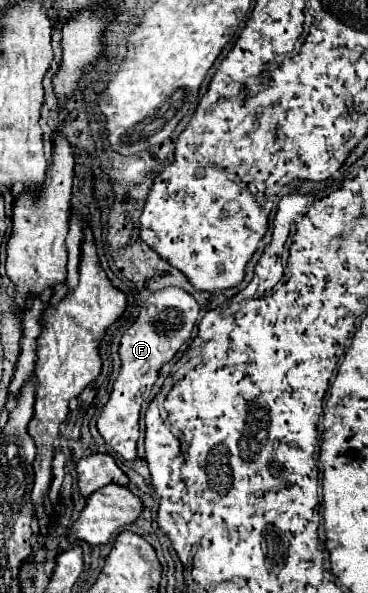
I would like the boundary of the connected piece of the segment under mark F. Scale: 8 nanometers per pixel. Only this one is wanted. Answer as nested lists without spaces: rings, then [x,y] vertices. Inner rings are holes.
[[[167,287],[155,291],[147,299],[135,323],[121,337],[121,347],[119,347],[121,373],[113,385],[113,393],[107,405],[103,407],[97,419],[97,429],[105,439],[105,443],[127,461],[137,459],[141,403],[149,397],[161,365],[173,359],[179,347],[191,339],[191,331],[197,321],[197,315],[199,315],[199,303],[187,291],[177,287]]]

